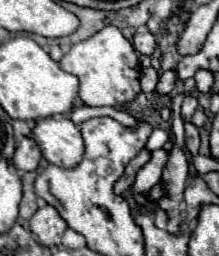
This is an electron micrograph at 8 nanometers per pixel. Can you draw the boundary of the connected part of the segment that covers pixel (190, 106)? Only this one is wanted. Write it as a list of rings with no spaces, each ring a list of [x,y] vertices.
[[[186,95],[184,101],[182,101],[182,119],[184,121],[190,121],[192,113],[196,111],[196,107],[198,107],[198,101],[192,95]]]

